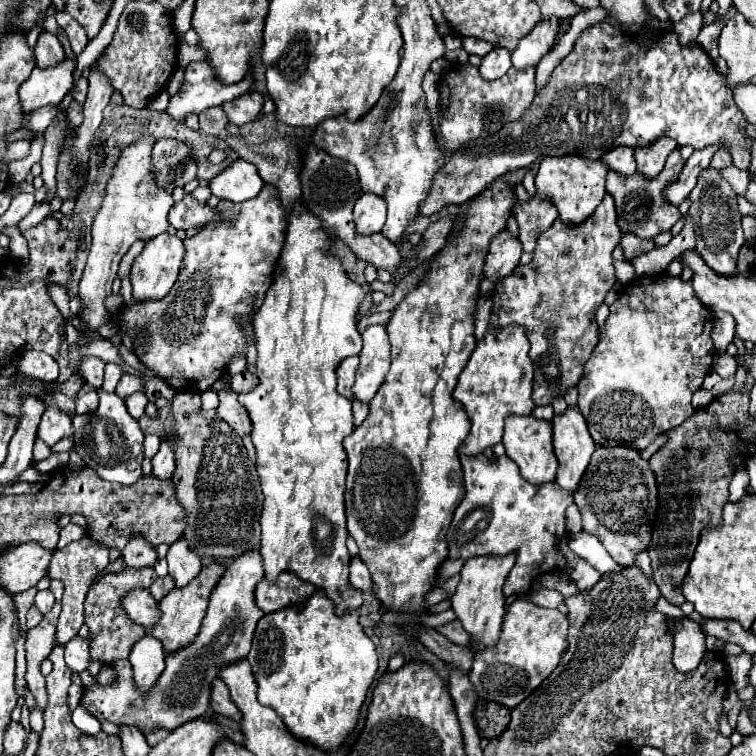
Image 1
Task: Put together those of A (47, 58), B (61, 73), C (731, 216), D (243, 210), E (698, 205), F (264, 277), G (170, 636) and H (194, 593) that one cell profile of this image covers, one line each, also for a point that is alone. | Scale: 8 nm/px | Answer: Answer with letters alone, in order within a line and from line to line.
A
B
C E
D F
G H

